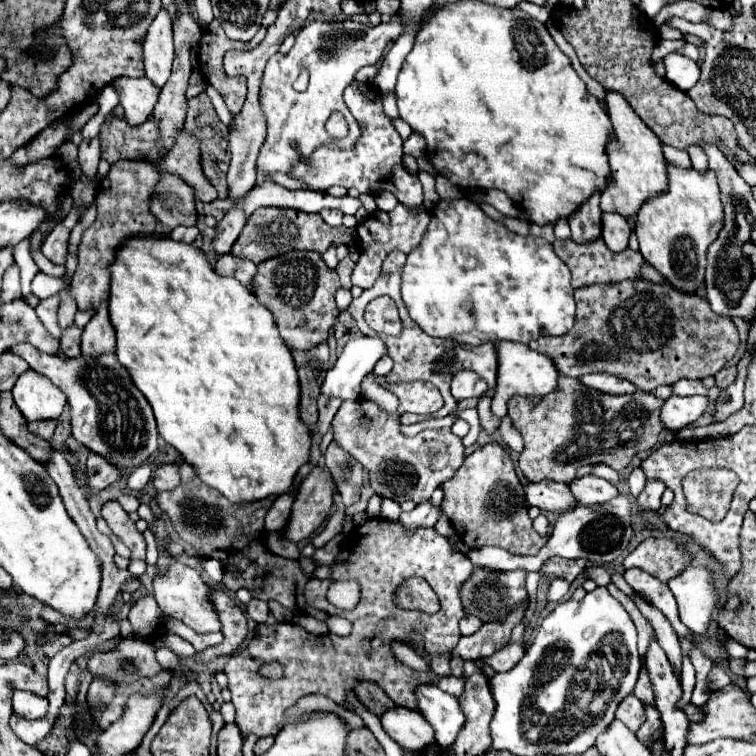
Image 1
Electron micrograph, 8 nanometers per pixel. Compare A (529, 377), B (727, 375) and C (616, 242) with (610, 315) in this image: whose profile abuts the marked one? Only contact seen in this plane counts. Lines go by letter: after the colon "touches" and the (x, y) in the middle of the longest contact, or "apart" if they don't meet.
A: touches (551, 359)
B: touches (722, 367)
C: apart

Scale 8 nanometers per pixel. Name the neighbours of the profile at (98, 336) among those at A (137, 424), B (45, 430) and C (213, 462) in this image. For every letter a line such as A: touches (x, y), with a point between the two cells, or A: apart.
A: touches (97, 354)
B: apart
C: touches (112, 324)

